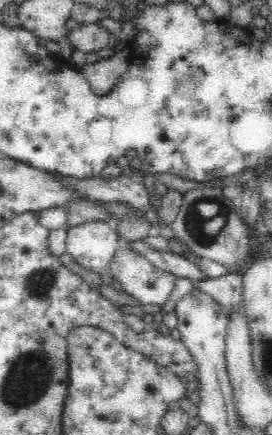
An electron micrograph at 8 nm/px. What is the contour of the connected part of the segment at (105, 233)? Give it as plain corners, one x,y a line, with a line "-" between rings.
84,222
67,229
67,252
90,273
108,272
120,245
118,234
106,222

